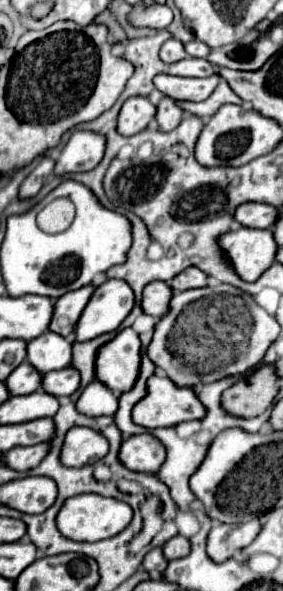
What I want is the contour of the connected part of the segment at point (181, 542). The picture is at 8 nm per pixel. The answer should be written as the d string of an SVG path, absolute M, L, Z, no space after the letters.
M176 535L162 549L164 549L164 555L166 555L168 561L180 559L180 557L186 557L190 553L190 541L182 535Z

